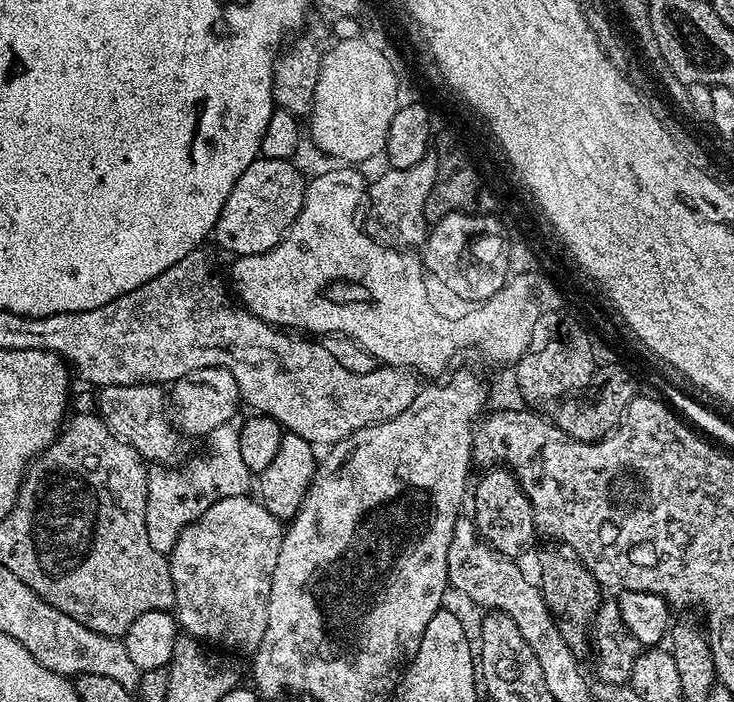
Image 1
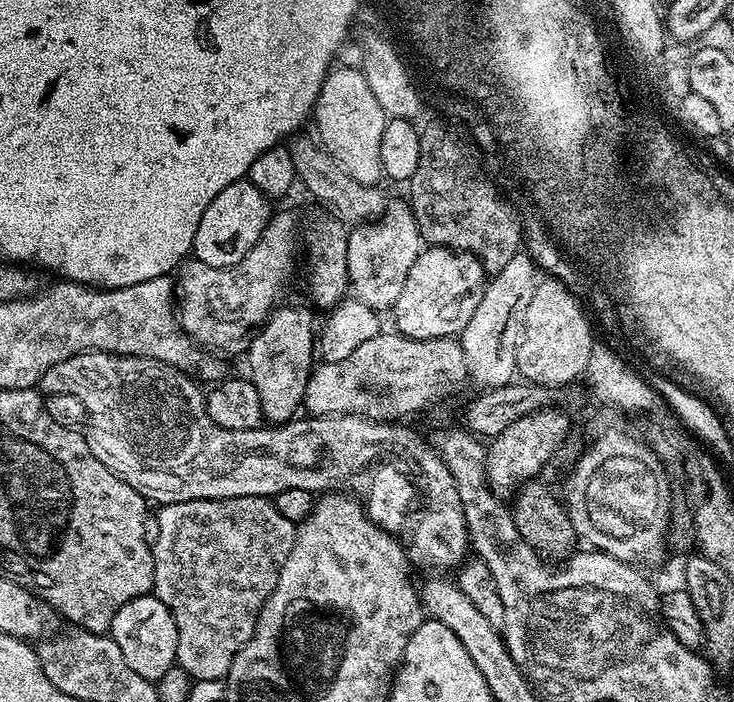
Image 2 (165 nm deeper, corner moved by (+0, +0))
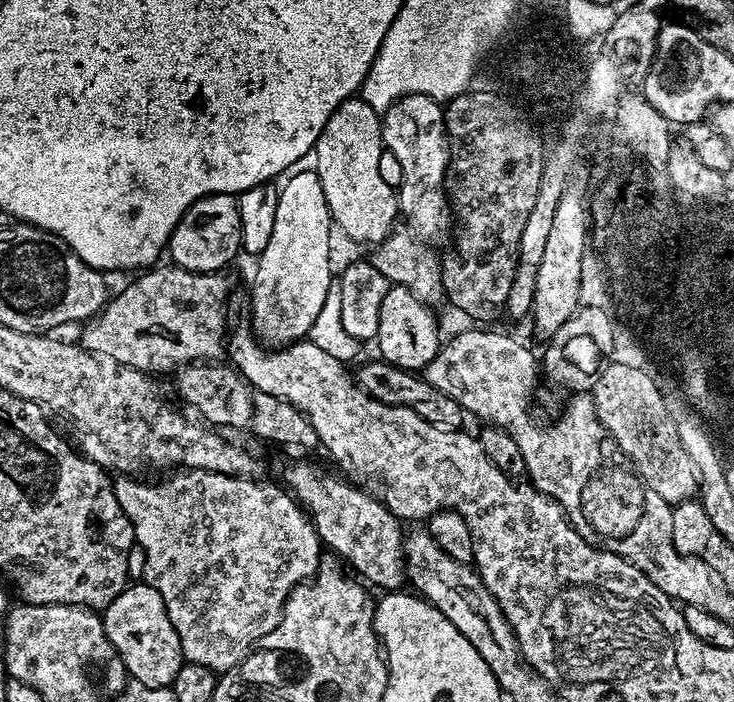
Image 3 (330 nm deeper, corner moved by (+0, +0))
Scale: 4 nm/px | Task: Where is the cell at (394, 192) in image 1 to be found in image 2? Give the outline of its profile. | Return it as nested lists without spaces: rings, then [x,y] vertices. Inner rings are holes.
[[[389,203],[383,216],[355,225],[348,234],[348,281],[355,299],[361,300],[376,312],[384,314],[395,309],[402,286],[406,286],[406,274],[422,250],[420,231],[416,225],[415,214],[407,203]]]

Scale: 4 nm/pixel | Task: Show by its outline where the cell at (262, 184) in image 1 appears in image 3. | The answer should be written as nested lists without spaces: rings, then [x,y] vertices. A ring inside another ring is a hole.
[[[220,192],[217,196],[203,196],[190,205],[168,240],[167,251],[170,253],[171,263],[188,272],[219,273],[224,270],[235,258],[236,252],[241,251],[240,211],[236,201],[235,195]]]

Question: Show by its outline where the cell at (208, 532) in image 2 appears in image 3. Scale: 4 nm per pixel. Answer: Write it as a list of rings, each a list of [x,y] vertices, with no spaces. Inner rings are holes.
[[[182,468],[165,476],[168,477],[158,481],[156,488],[140,480],[144,478],[137,478],[132,474],[117,475],[114,480],[118,506],[122,506],[126,518],[130,518],[136,535],[135,543],[140,544],[142,550],[145,551],[143,583],[149,584],[151,588],[158,590],[158,594],[162,594],[162,602],[166,602],[166,614],[170,614],[170,622],[174,622],[174,630],[178,630],[178,638],[182,642],[182,654],[187,663],[206,666],[211,672],[217,674],[233,671],[260,643],[260,640],[266,638],[266,634],[270,634],[274,626],[278,626],[289,594],[299,584],[311,581],[315,576],[322,559],[320,538],[316,535],[316,528],[308,519],[304,509],[279,483],[278,485],[267,484],[266,481],[260,480],[261,478],[227,476],[214,470],[198,470],[197,468]]]

